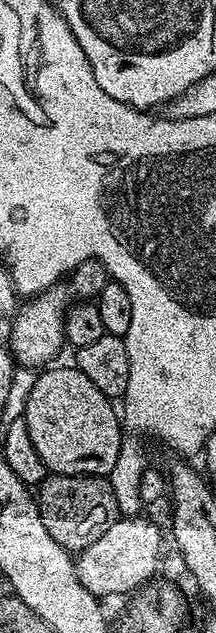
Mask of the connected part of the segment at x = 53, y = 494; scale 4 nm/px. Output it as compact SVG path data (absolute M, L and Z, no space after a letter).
M54 472L46 475L45 481L35 492L37 509L47 526L47 534L59 542L70 554L80 554L91 542L99 542L119 519L115 490L109 479L103 476L72 476Z

